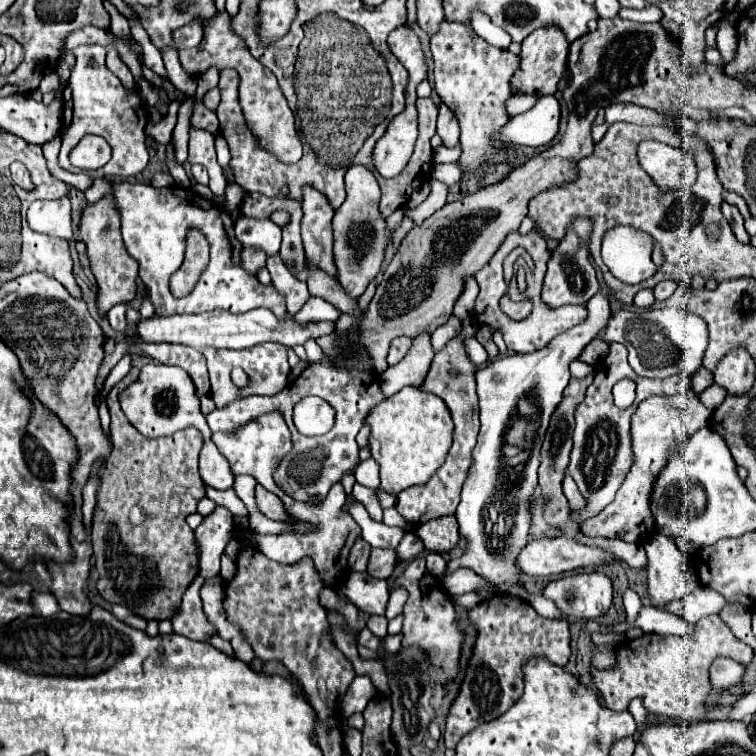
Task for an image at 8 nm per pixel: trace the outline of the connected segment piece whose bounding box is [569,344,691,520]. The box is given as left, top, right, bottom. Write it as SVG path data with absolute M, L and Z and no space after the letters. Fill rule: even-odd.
M611 344L609 354L605 356L605 360L599 364L599 368L595 372L593 384L587 388L585 400L577 406L577 412L575 412L575 432L573 432L573 450L571 450L569 474L573 476L581 494L589 502L587 508L573 512L575 520L593 518L595 514L599 514L599 510L603 510L603 506L607 506L615 498L627 470L631 468L631 450L633 450L631 446L633 446L633 442L631 442L629 430L631 430L631 414L635 412L637 404L643 398L647 398L649 394L677 394L679 390L687 390L691 386L691 378L685 376L685 374L657 378L657 380L635 376L627 357L628 351L623 344ZM621 378L635 378L635 382L637 382L637 400L627 410L619 410L613 404L613 396L611 396L611 388Z

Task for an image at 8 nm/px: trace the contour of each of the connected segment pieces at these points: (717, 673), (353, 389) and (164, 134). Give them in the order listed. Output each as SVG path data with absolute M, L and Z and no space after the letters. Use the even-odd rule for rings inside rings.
M715 658L715 662L709 668L709 682L715 690L729 690L741 684L743 674L745 674L745 668L739 666L735 660Z
M313 364L313 366L305 368L301 372L301 376L297 380L293 380L285 390L281 390L275 398L267 398L267 396L239 398L223 410L219 410L219 408L213 410L207 416L207 424L209 424L211 432L219 432L219 430L229 432L235 426L241 426L243 422L249 422L251 418L257 418L259 414L279 410L283 414L283 418L289 422L291 436L293 436L293 450L291 450L291 454L287 454L281 460L273 478L295 500L319 502L329 492L331 484L341 480L341 474L353 470L359 464L359 444L357 444L355 436L361 430L369 410L375 408L383 398L385 396L379 390L377 374L333 368L333 366L327 366L327 364ZM309 394L321 396L323 400L327 400L335 408L335 426L331 428L331 432L327 432L323 436L317 436L317 438L303 436L303 434L297 432L295 426L291 426L293 424L293 418L291 418L293 416L293 402L299 402L303 396L309 396ZM313 464L319 466L317 472L313 472Z
M173 101L168 106L168 113L161 121L152 124L148 122L145 127L145 134L154 138L158 143L167 145L172 137L173 129L177 123L178 109L182 102Z

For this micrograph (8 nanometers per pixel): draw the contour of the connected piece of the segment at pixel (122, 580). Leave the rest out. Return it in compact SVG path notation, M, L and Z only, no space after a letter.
M131 368L131 372L119 384L115 384L113 390L107 394L107 406L111 412L111 438L115 450L111 452L109 462L105 462L101 474L101 488L97 494L97 508L95 508L93 530L91 530L93 558L99 574L97 590L107 602L121 604L121 606L127 606L129 602L129 610L133 614L139 614L147 620L153 618L165 620L171 618L175 610L181 606L181 596L185 588L199 572L197 544L193 538L193 530L185 522L185 516L195 512L197 500L205 496L203 482L199 476L199 466L197 466L203 438L201 432L193 426L163 438L145 438L143 434L139 434L139 430L135 430L131 422L127 422L127 416L119 406L121 390L133 384L137 376L139 370Z

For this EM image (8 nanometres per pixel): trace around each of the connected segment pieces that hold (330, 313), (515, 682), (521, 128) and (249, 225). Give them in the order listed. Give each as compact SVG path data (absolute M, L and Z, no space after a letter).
M309 296L309 302L299 310L299 314L293 314L291 320L297 324L309 324L309 322L319 322L319 320L329 320L335 322L339 318L339 310L325 302L319 296Z
M497 592L469 610L469 622L477 628L477 638L459 694L447 714L443 738L445 746L451 750L455 750L463 734L507 712L519 700L523 694L523 664L527 660L537 654L563 668L571 656L569 622L539 616L533 606L521 598Z
M543 96L539 102L507 122L507 126L497 134L501 142L517 146L545 146L553 142L559 132L561 104L555 96Z
M241 216L235 222L235 232L237 232L237 240L243 246L259 248L267 256L279 254L281 228L275 222L271 222L271 220L251 220L251 218Z

